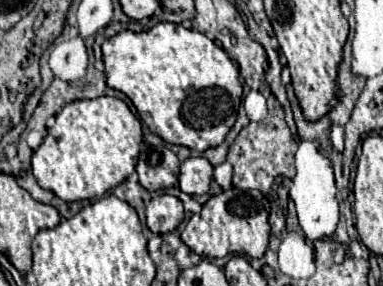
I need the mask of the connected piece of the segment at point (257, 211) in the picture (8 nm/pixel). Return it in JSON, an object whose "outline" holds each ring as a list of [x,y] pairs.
{"outline":[[[245,190],[213,196],[199,214],[193,214],[181,232],[181,240],[201,258],[223,258],[227,254],[241,254],[261,258],[269,244],[269,202],[259,190]]]}

